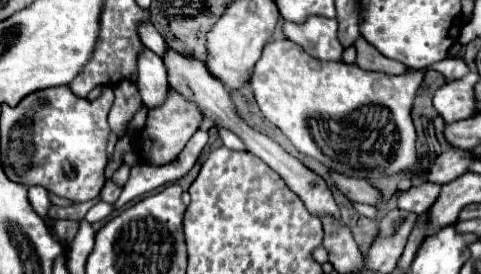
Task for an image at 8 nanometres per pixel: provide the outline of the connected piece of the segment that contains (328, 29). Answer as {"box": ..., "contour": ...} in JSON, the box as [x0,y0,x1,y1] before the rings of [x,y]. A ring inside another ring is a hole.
{"box":[282,17,342,61],"contour":[[[308,17],[304,23],[284,23],[282,33],[286,39],[300,45],[308,55],[322,61],[340,61],[342,45],[336,37],[338,23],[328,17]]]}

